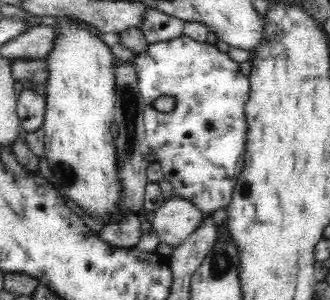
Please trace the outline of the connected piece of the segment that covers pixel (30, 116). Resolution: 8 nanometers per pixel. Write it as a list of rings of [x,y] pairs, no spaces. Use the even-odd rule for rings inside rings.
[[[24,88],[17,97],[17,117],[24,133],[30,133],[43,127],[45,121],[46,100],[38,92]]]

